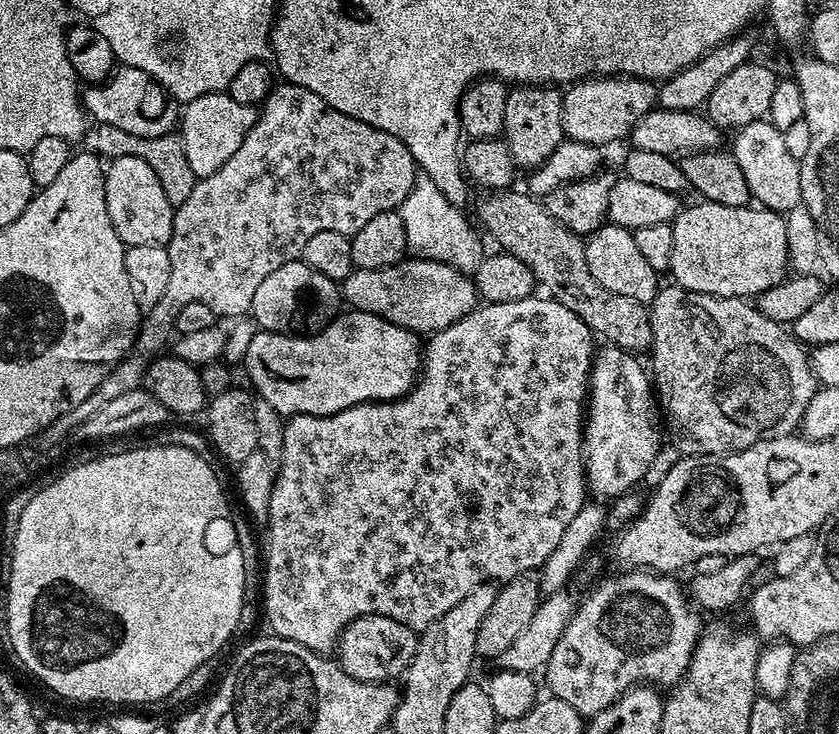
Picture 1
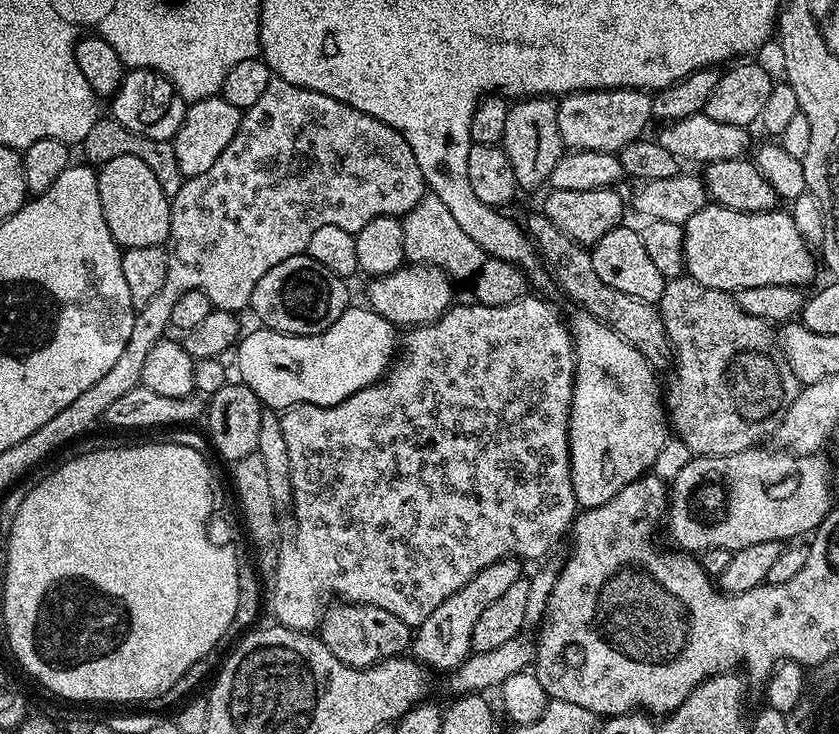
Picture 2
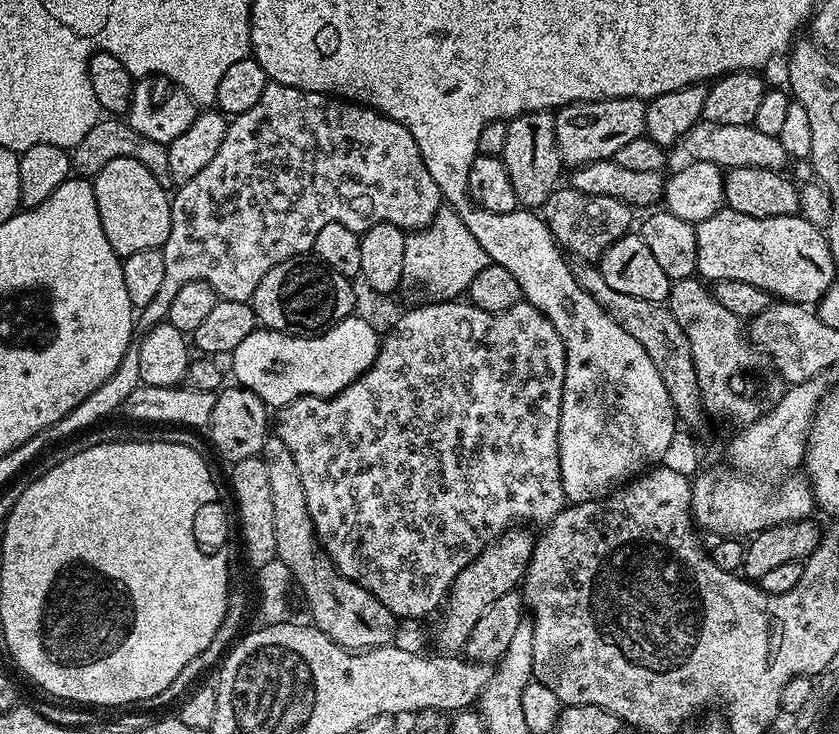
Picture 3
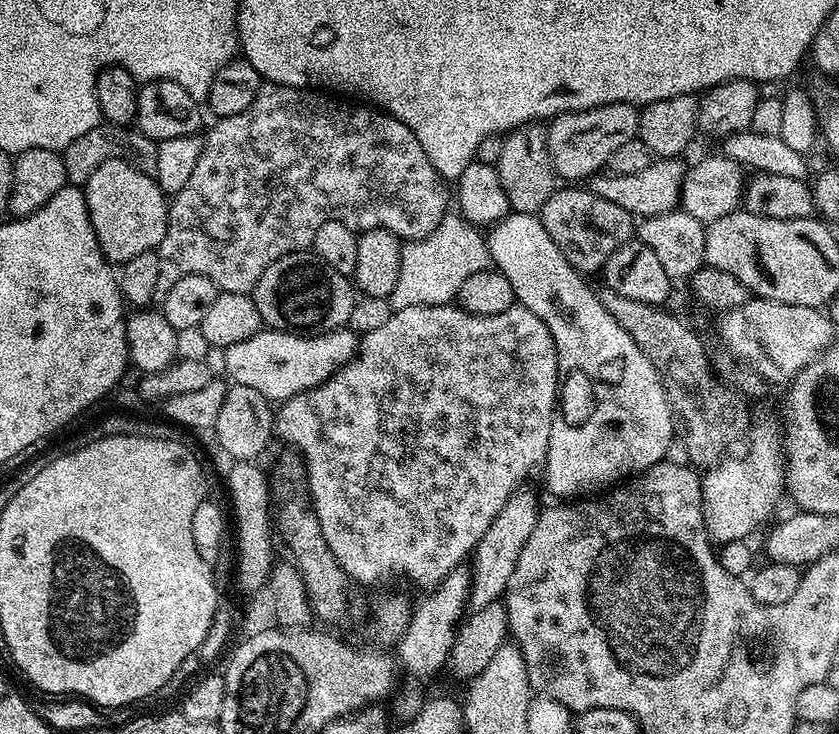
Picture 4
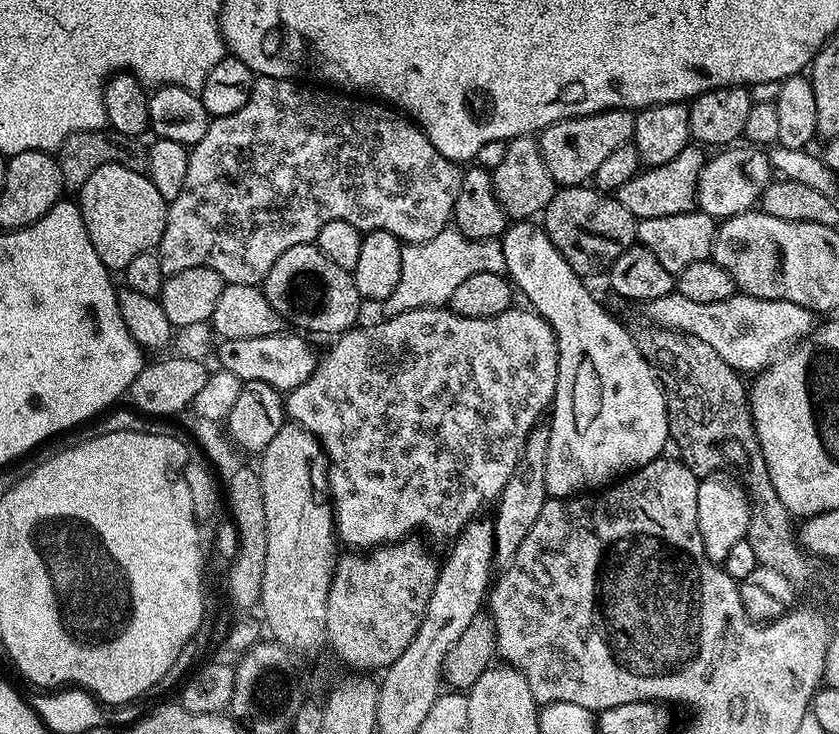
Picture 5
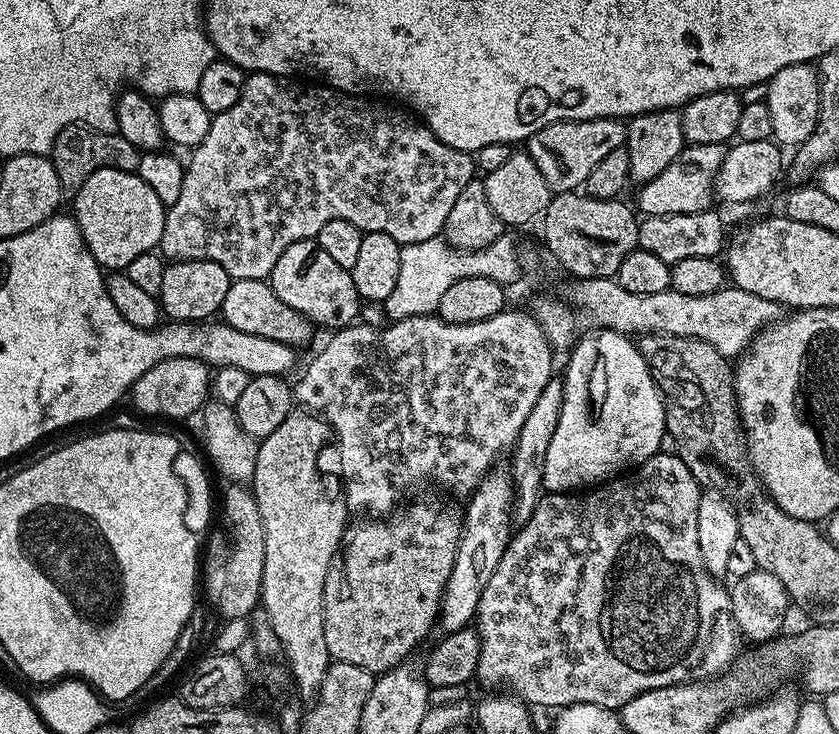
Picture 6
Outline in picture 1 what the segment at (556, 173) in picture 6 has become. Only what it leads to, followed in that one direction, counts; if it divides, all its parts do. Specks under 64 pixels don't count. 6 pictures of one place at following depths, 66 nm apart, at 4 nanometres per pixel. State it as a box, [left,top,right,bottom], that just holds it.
[562,78,658,146]

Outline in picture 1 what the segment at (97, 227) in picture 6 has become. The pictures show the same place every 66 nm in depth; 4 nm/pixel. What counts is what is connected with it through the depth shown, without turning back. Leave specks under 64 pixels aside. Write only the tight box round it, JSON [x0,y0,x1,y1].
[104,156,174,247]

